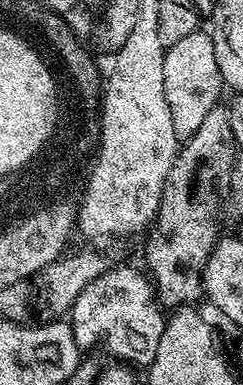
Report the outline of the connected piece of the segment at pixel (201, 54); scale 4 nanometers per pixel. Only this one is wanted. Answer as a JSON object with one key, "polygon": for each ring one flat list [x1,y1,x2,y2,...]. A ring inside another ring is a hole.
{"polygon":[[200,29,181,37,172,47,166,48,163,61,163,83,166,89,167,103,170,105,174,117,177,136,181,141,186,141,193,136,201,122,207,117,213,106,220,102,221,89,225,84,217,67,217,53,213,53,213,41,206,30]]}

